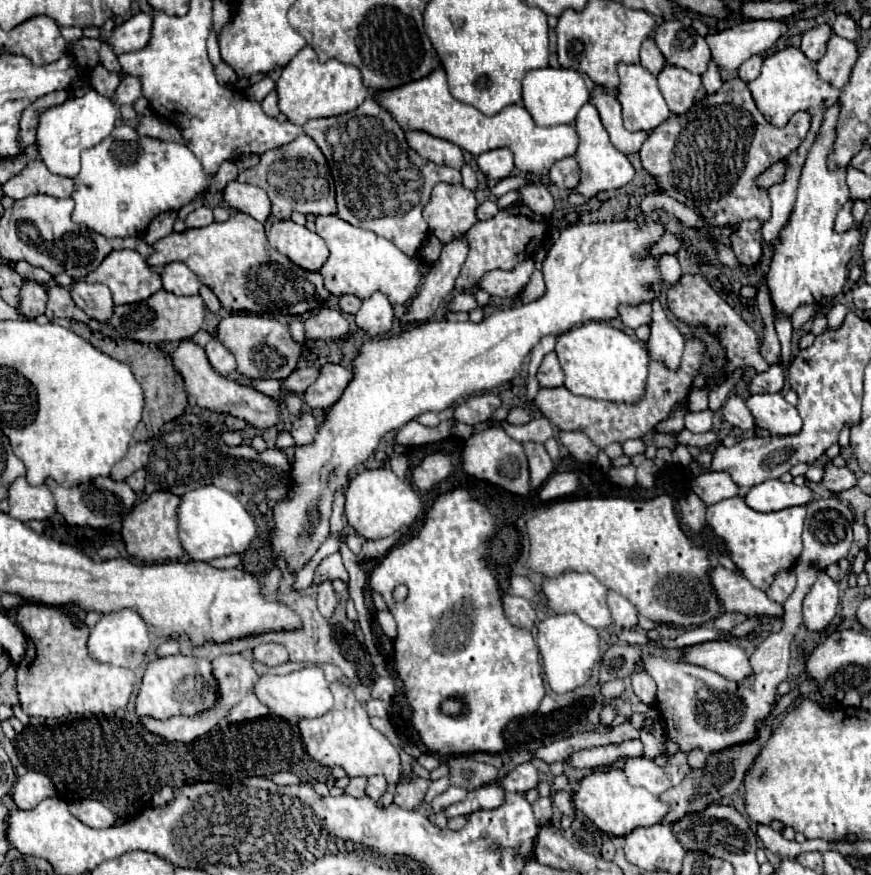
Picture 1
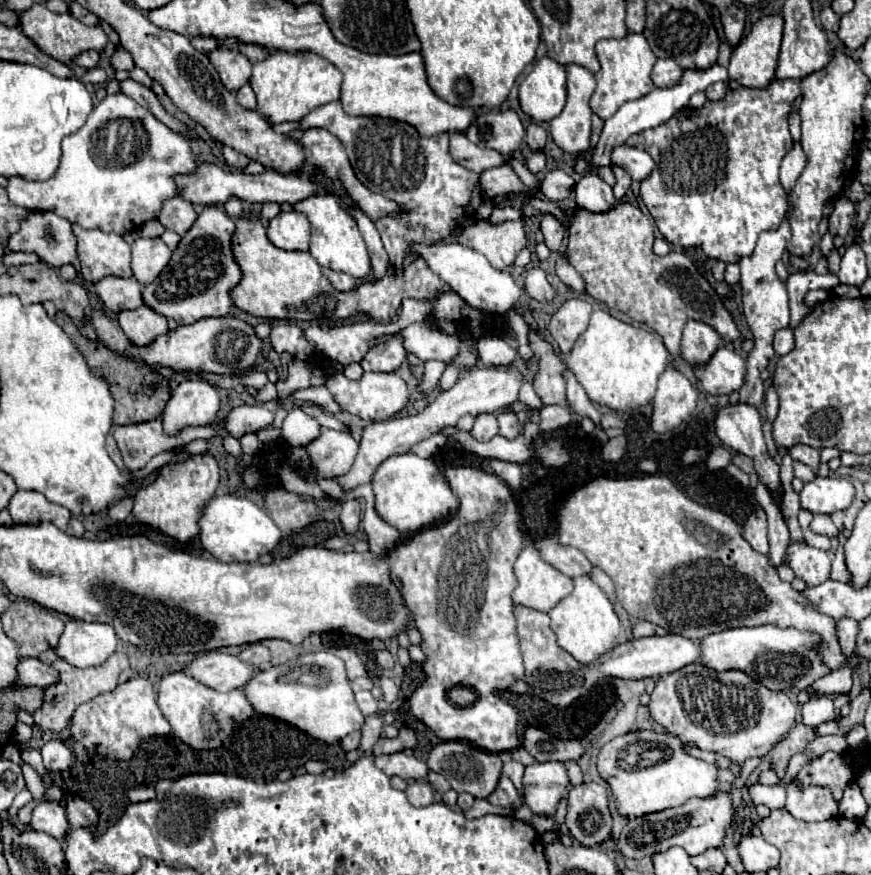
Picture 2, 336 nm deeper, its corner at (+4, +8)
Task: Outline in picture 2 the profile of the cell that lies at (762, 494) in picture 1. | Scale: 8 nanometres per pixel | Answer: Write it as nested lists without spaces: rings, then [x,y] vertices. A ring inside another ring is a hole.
[[[816,478],[800,492],[802,508],[812,514],[834,514],[846,510],[854,500],[854,486],[846,478]]]

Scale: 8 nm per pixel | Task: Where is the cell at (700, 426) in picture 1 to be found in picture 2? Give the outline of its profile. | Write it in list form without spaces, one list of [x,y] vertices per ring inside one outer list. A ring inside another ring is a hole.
[[[698,320],[686,322],[682,334],[682,346],[680,346],[682,358],[686,362],[704,364],[714,354],[718,344],[722,344],[722,338],[714,328]]]

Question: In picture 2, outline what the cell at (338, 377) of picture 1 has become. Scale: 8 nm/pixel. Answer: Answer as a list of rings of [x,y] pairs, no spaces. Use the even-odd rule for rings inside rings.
[[[364,372],[362,380],[352,382],[348,380],[344,374],[334,374],[328,378],[326,386],[330,388],[330,392],[334,394],[336,402],[344,408],[344,412],[356,414],[362,420],[374,420],[374,422],[382,422],[388,420],[390,416],[398,414],[400,410],[406,408],[408,400],[410,400],[410,388],[406,384],[404,378],[400,378],[398,374],[374,374],[374,372]]]

